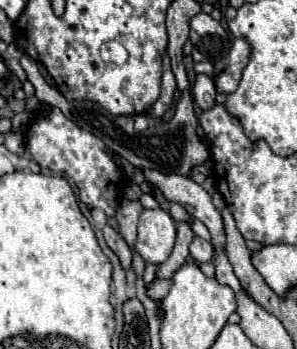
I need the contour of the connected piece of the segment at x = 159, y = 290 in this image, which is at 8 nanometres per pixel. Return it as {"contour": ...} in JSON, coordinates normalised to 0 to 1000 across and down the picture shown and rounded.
{"contour":[[[522,794],[515,811],[495,822],[495,845],[529,868],[529,908],[549,914],[549,891],[542,891],[542,857],[569,840],[576,828],[576,799],[535,799]]]}

